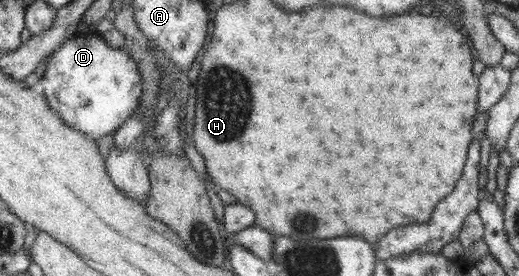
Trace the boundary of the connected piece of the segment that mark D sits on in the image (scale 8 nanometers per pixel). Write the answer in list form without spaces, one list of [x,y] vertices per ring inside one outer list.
[[[75,34],[48,60],[43,82],[46,98],[68,126],[86,136],[102,138],[114,132],[140,105],[143,79],[125,48],[110,47],[101,34]]]

